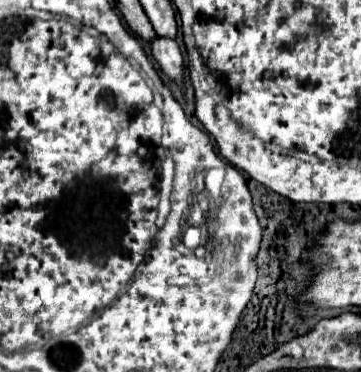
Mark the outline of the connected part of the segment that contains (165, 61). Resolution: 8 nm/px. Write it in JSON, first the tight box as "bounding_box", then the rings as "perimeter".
{"bounding_box":[151,36,185,88],"perimeter":[[[157,36],[151,44],[151,52],[153,52],[153,58],[157,60],[161,72],[165,76],[169,76],[171,82],[175,82],[183,88],[185,66],[183,66],[183,56],[181,56],[175,40],[165,40],[165,38]]]}

